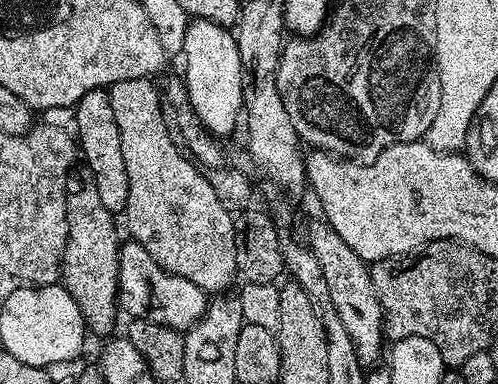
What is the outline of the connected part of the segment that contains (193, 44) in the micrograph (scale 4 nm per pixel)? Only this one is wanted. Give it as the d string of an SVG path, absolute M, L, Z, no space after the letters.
M195 18L184 36L181 57L186 58L186 91L202 127L215 136L230 134L237 126L239 129L244 114L244 87L237 37L212 20Z

